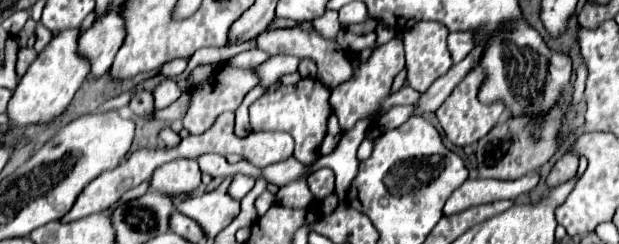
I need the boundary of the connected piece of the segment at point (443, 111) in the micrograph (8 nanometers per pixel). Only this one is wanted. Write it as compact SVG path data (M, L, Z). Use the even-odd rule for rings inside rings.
M474 68L456 88L452 94L446 98L446 102L436 110L436 118L446 134L446 138L456 144L456 146L466 146L466 144L474 144L478 142L484 134L488 134L488 130L492 130L492 126L498 122L504 104L502 102L492 102L492 104L482 104L478 100L478 90L484 82L484 70L482 68Z

